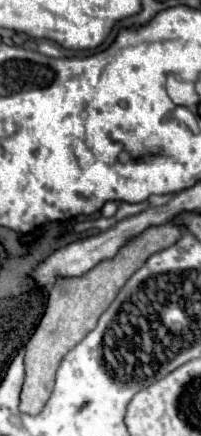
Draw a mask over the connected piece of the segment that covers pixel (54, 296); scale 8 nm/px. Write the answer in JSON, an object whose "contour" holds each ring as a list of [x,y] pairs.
{"contour":[[[171,220],[161,226],[149,226],[139,236],[133,236],[127,244],[123,244],[115,258],[101,260],[95,268],[91,268],[89,272],[85,272],[81,276],[71,276],[71,278],[59,276],[55,280],[55,284],[49,290],[47,310],[45,310],[35,334],[27,342],[25,384],[23,384],[23,392],[21,392],[19,410],[23,410],[25,414],[39,414],[39,410],[43,410],[47,398],[51,396],[55,372],[57,372],[61,360],[67,356],[67,352],[71,348],[75,348],[83,340],[83,336],[87,336],[95,328],[95,322],[99,320],[103,310],[107,310],[107,306],[115,300],[115,294],[119,294],[119,290],[123,288],[127,278],[131,278],[135,274],[135,270],[139,270],[143,266],[143,262],[147,262],[147,258],[151,254],[165,250],[167,246],[173,246],[183,236],[183,232],[185,232],[185,228],[173,224]]]}

